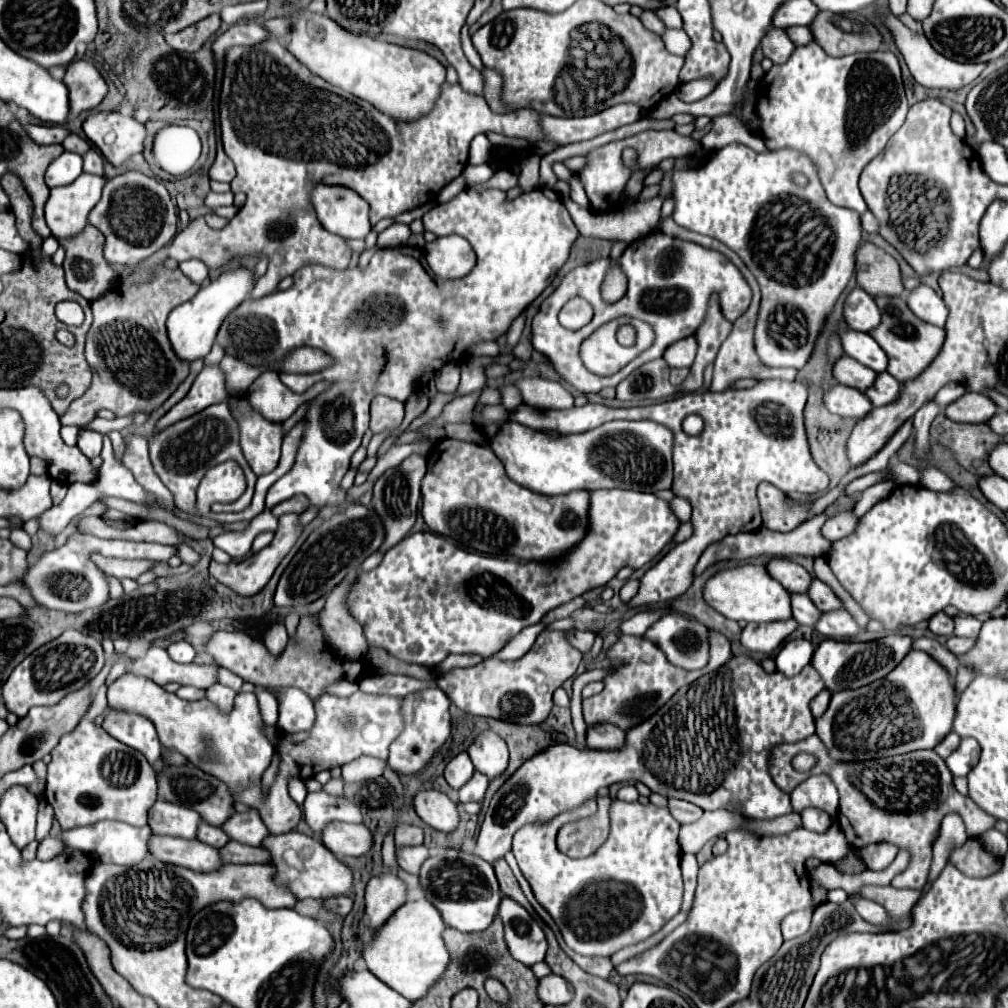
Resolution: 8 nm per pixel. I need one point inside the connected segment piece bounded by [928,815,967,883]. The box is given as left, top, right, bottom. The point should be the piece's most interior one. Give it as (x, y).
(952, 835)

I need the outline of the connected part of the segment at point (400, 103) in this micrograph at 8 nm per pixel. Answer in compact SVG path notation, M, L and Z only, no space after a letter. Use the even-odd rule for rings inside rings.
M307 9L297 13L291 29L291 43L287 47L299 61L303 61L315 75L371 101L383 113L413 121L431 111L441 83L445 81L445 67L427 53L397 47L371 37L359 37L339 29L327 15L315 15Z

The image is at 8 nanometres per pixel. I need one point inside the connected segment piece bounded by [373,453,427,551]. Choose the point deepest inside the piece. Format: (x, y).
(395, 496)

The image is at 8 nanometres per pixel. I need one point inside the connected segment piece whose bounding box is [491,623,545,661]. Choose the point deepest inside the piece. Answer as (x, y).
(521, 643)

